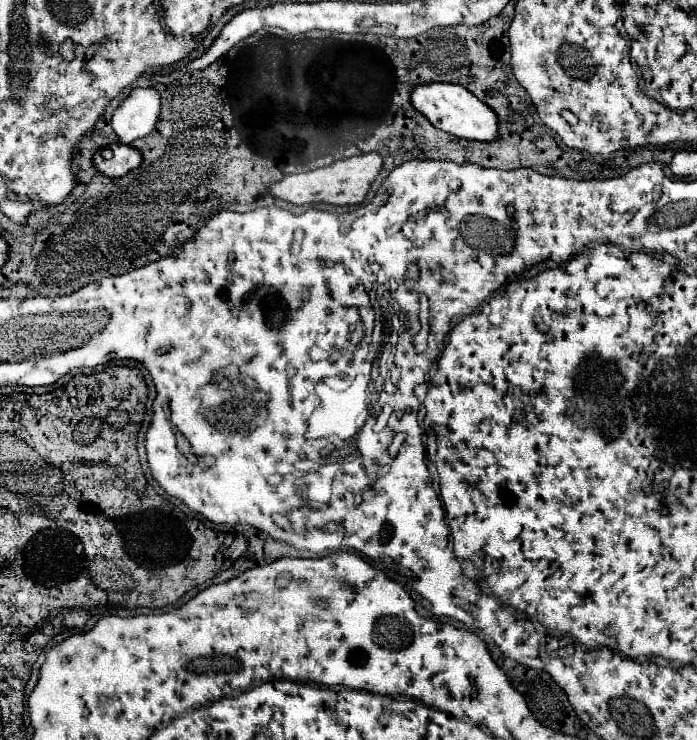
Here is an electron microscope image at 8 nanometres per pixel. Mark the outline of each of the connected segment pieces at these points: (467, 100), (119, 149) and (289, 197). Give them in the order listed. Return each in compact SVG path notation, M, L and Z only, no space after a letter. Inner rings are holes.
M446 82L420 84L412 90L410 102L436 128L440 128L452 136L458 136L464 140L480 140L480 142L492 142L498 138L498 120L496 120L496 114L492 112L492 108L486 106L484 102L480 102L472 92L468 92L466 88L462 88L458 84L446 84Z
M114 144L110 148L114 154L110 160L104 160L100 154L98 154L98 158L94 158L94 168L100 174L106 174L108 178L120 178L140 166L142 154L136 148L126 146L126 144Z
M368 152L368 154L360 154L360 156L352 156L346 160L338 160L332 166L324 166L324 168L316 168L310 172L302 172L302 174L290 174L284 176L282 180L274 182L272 186L268 186L268 192L274 198L292 202L296 206L302 204L314 204L314 202L324 202L324 204L336 204L336 206L348 206L348 204L360 204L368 192L368 186L372 184L372 180L378 176L382 168L382 158L376 152Z

